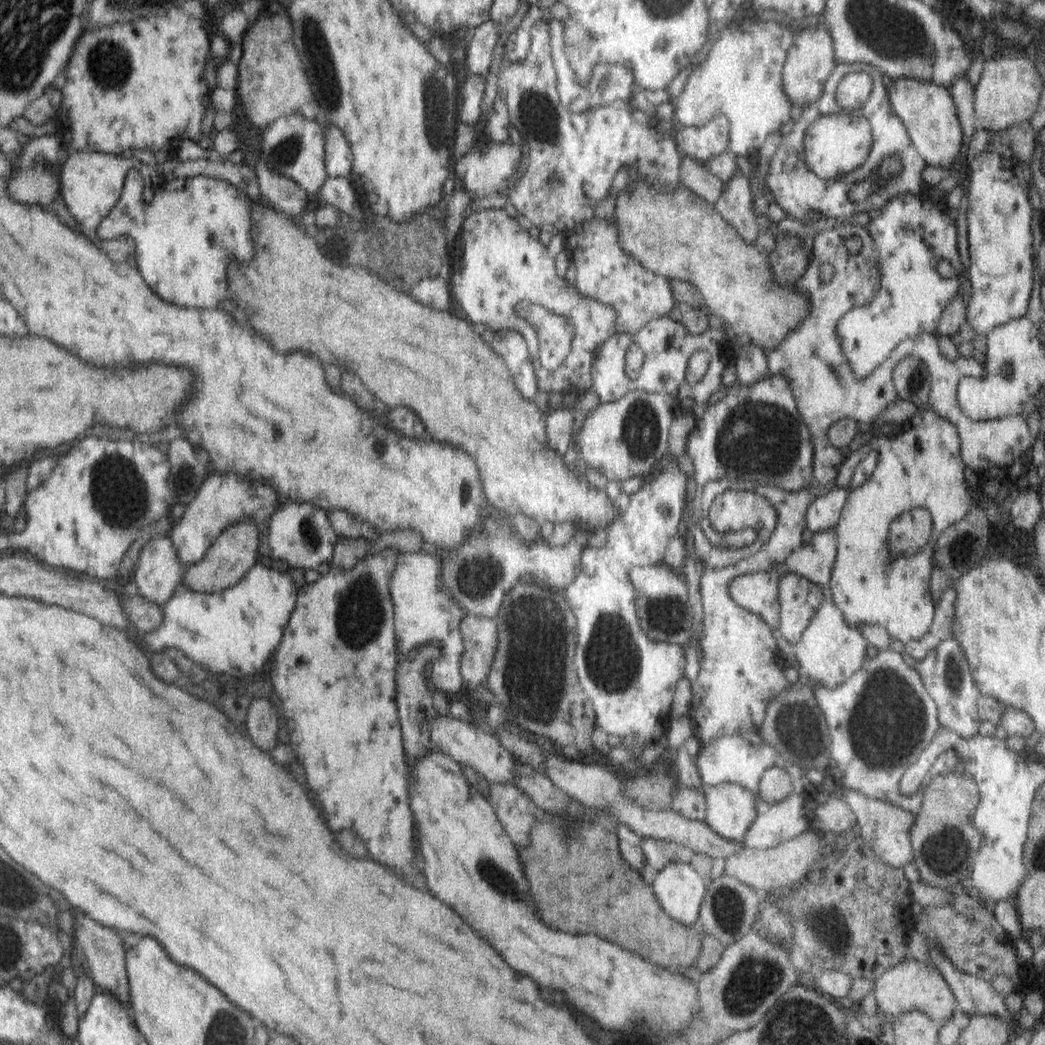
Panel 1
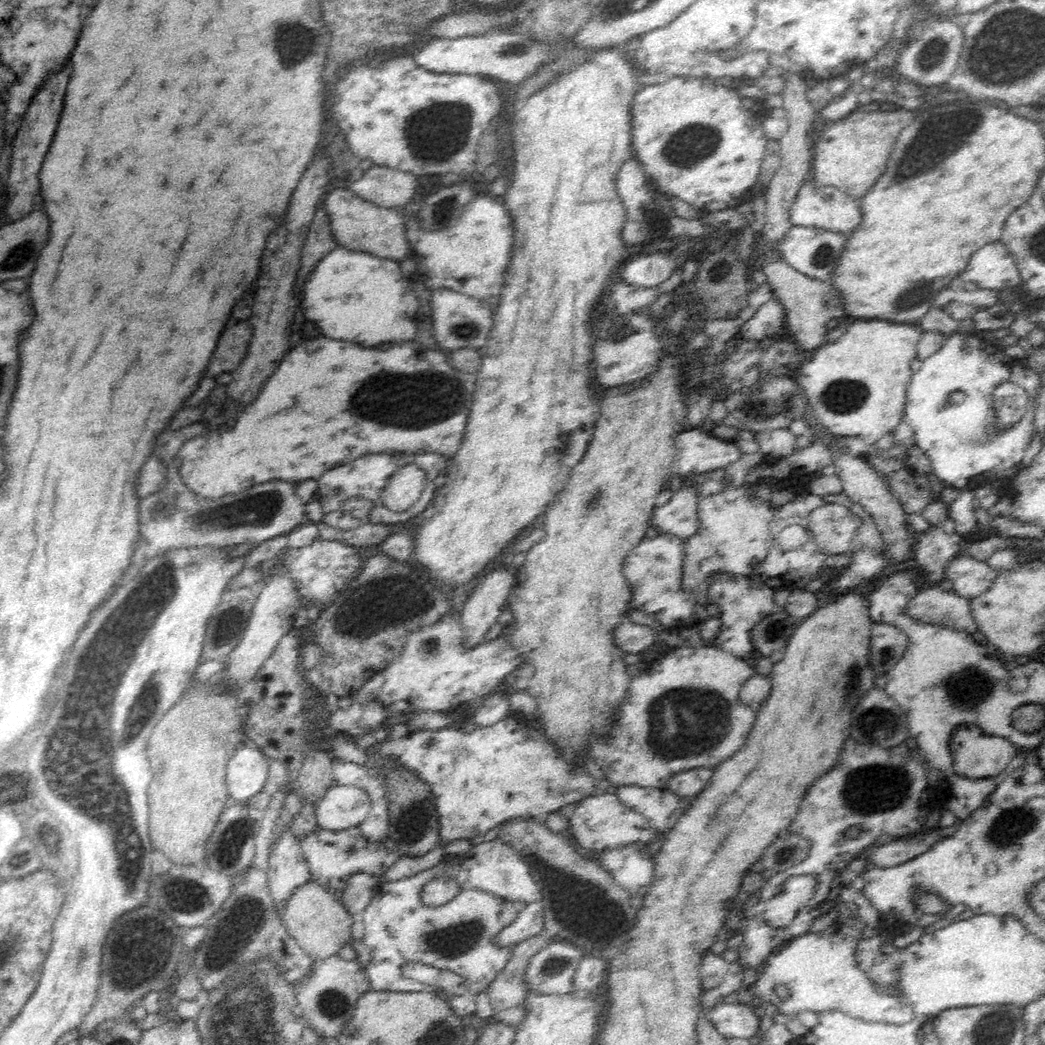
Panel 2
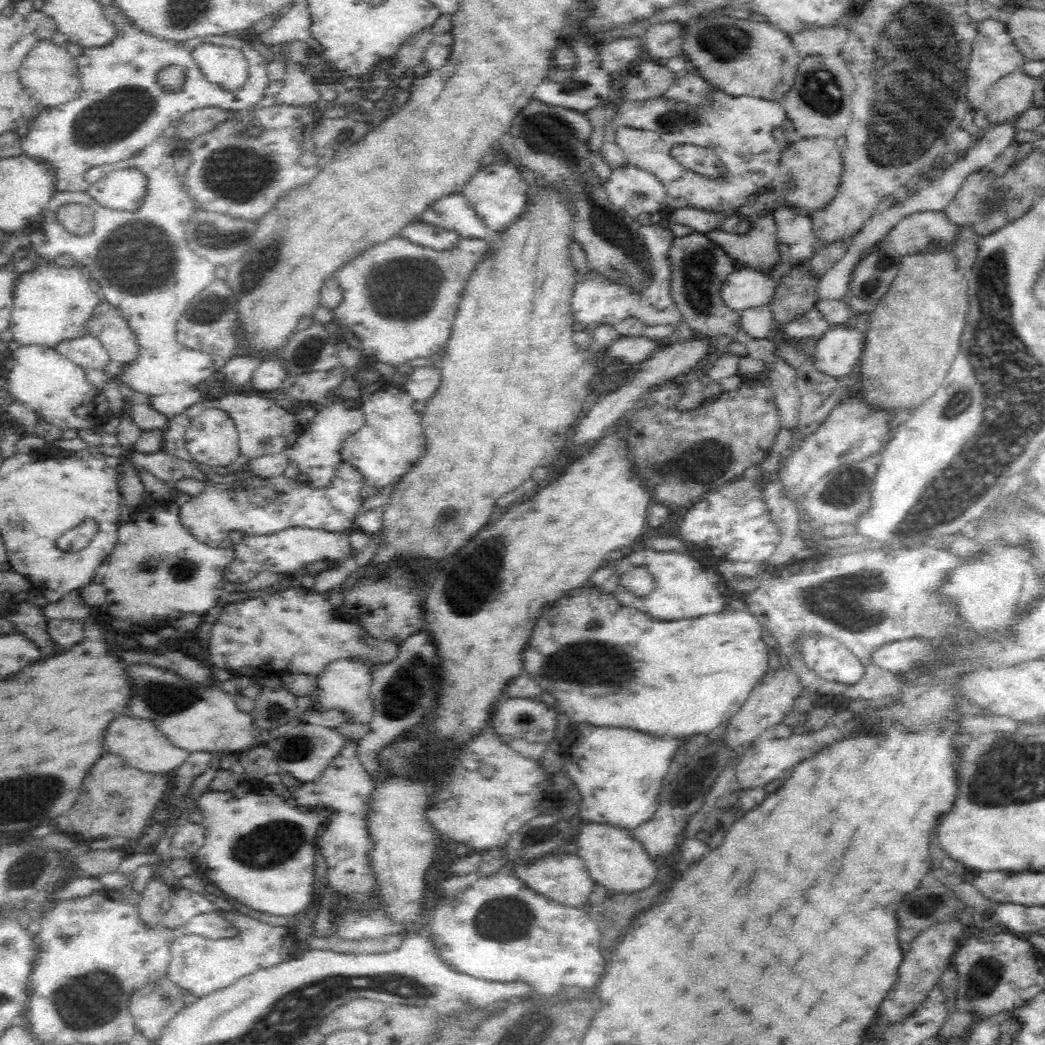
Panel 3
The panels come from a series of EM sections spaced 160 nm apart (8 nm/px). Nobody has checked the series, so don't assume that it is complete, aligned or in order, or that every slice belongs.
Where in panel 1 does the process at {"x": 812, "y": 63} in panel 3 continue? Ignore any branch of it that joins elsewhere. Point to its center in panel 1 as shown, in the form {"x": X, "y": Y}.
{"x": 886, "y": 828}

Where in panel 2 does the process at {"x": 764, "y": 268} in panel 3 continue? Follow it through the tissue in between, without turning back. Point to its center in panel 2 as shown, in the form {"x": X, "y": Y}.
{"x": 358, "y": 888}

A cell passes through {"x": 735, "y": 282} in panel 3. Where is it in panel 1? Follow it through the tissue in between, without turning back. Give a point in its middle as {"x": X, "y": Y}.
{"x": 729, "y": 808}

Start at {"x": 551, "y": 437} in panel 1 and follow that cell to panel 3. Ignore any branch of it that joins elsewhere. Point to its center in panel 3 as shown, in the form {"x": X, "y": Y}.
{"x": 257, "y": 506}

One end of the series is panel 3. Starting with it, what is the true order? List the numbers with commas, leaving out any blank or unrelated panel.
3, 2, 1

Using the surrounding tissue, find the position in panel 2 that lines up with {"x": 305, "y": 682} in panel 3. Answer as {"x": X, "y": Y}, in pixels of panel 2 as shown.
{"x": 696, "y": 316}

